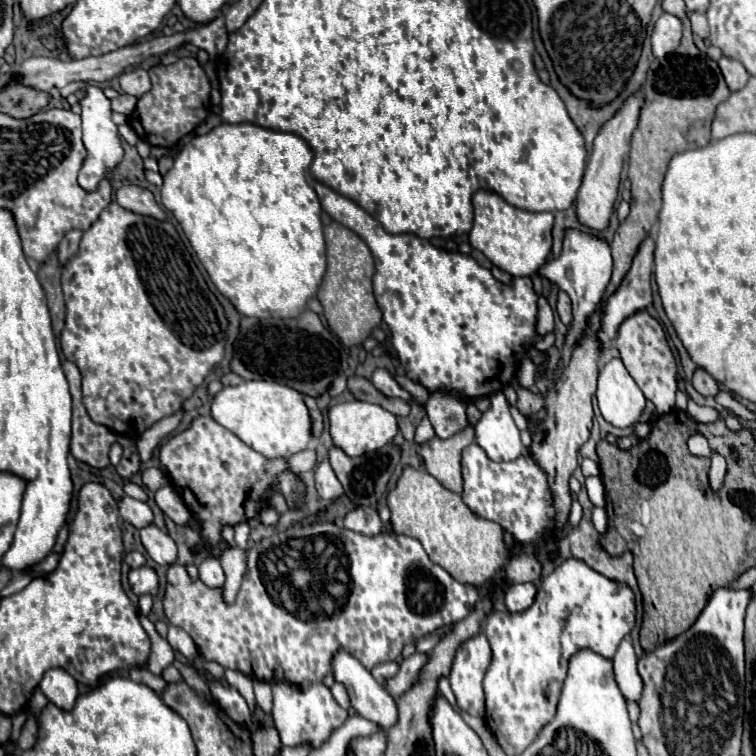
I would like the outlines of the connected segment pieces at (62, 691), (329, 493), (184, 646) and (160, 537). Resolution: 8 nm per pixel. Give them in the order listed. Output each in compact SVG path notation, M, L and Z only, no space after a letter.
M60 668L48 670L40 682L40 690L42 694L48 698L48 702L56 704L58 708L64 708L68 712L68 708L74 708L76 698L78 698L78 684L76 680Z
M322 460L316 466L316 490L324 500L336 500L344 494L344 488L340 488L340 480L336 480L328 460Z
M172 624L168 626L168 636L166 636L166 640L168 640L168 644L170 644L174 650L182 652L188 660L194 660L196 656L200 656L194 640L190 638L190 634L184 632L184 630L178 628L178 626L172 626Z
M146 526L140 530L140 538L142 538L142 544L144 544L148 556L156 564L170 566L176 562L176 544L168 534L158 530L156 526Z

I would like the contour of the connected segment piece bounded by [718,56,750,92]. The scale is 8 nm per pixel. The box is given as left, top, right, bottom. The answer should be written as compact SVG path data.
M722 56L722 58L718 60L718 66L720 66L720 70L722 70L724 78L726 78L726 84L728 84L728 88L730 88L732 92L744 88L744 84L746 84L748 78L750 78L750 74L746 72L746 68L744 68L738 60L732 60L732 58Z

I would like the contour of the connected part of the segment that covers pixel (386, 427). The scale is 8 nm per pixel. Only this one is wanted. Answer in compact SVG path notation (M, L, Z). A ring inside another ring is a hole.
M350 400L330 408L330 434L332 434L334 446L340 446L348 456L362 456L366 452L378 450L388 442L392 442L394 436L398 434L398 420L392 412L384 410L378 404Z

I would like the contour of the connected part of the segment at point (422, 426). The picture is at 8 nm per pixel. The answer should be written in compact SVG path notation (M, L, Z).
M424 416L422 422L420 422L418 428L416 428L416 442L422 444L422 442L428 442L430 438L434 438L434 428L432 428L428 416Z

